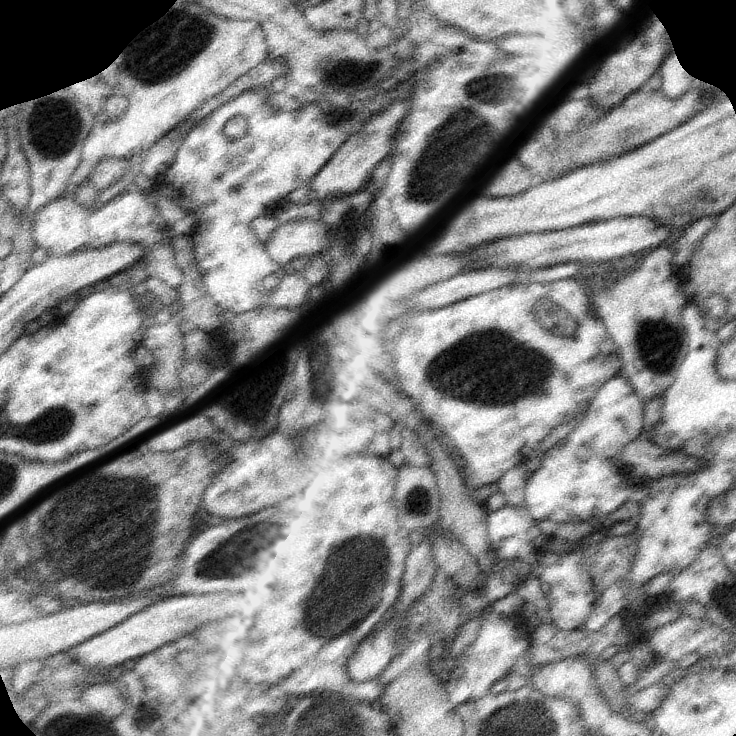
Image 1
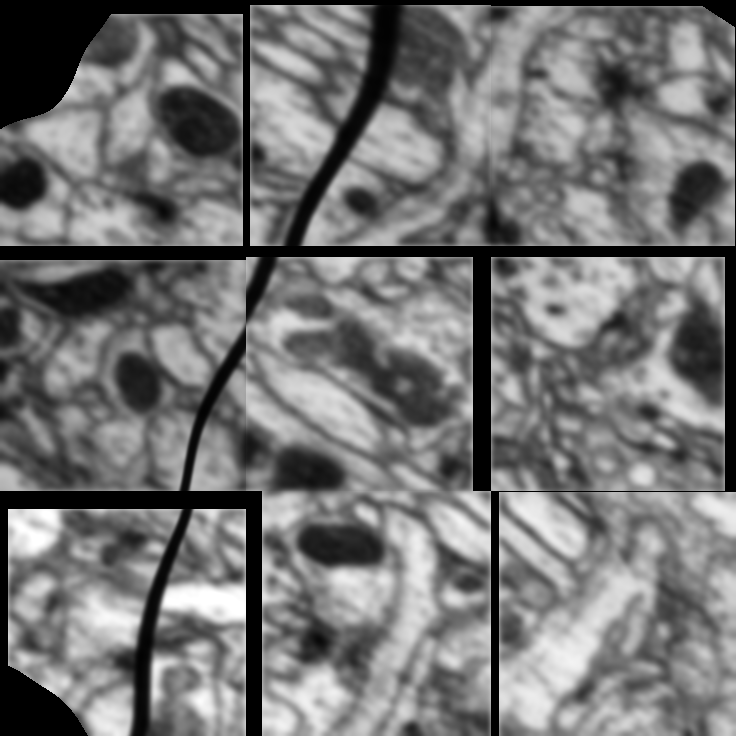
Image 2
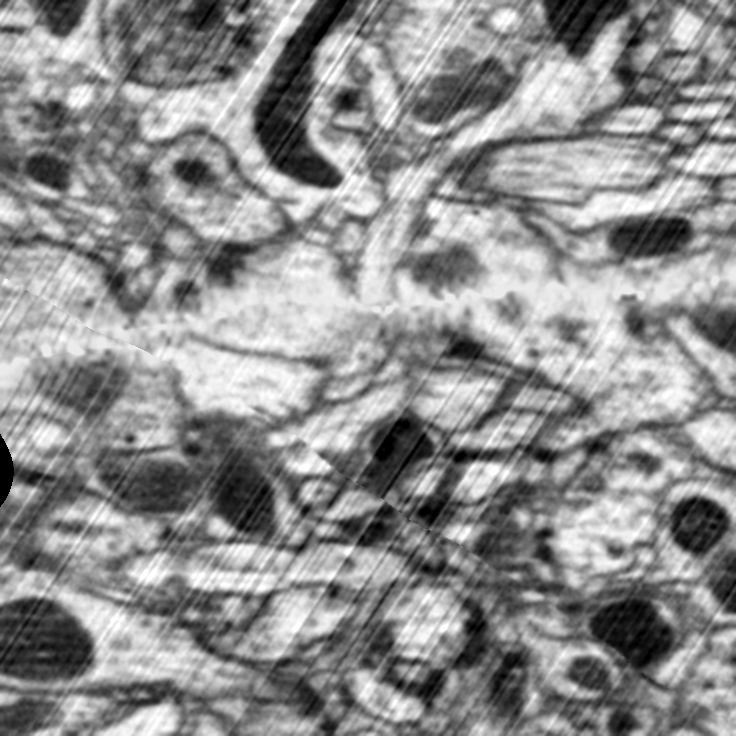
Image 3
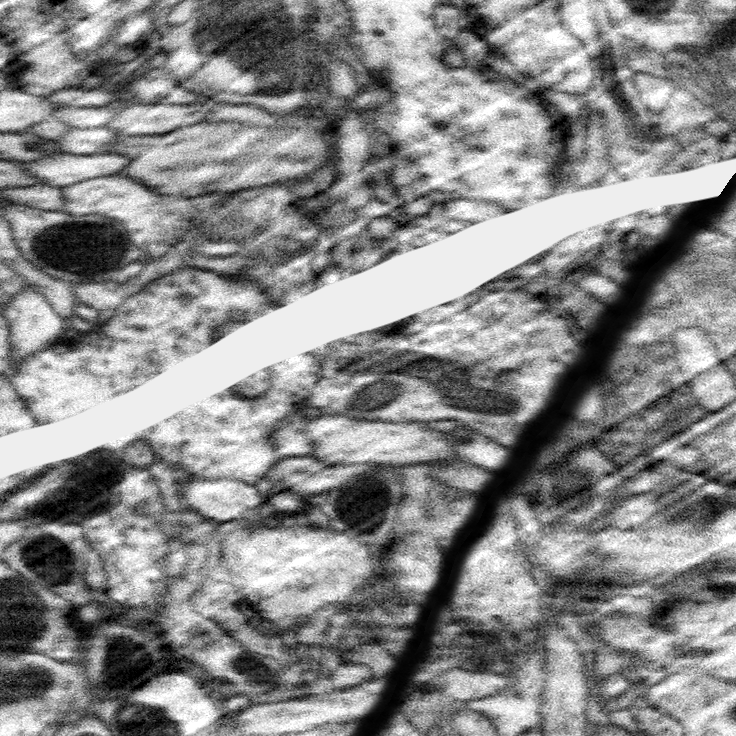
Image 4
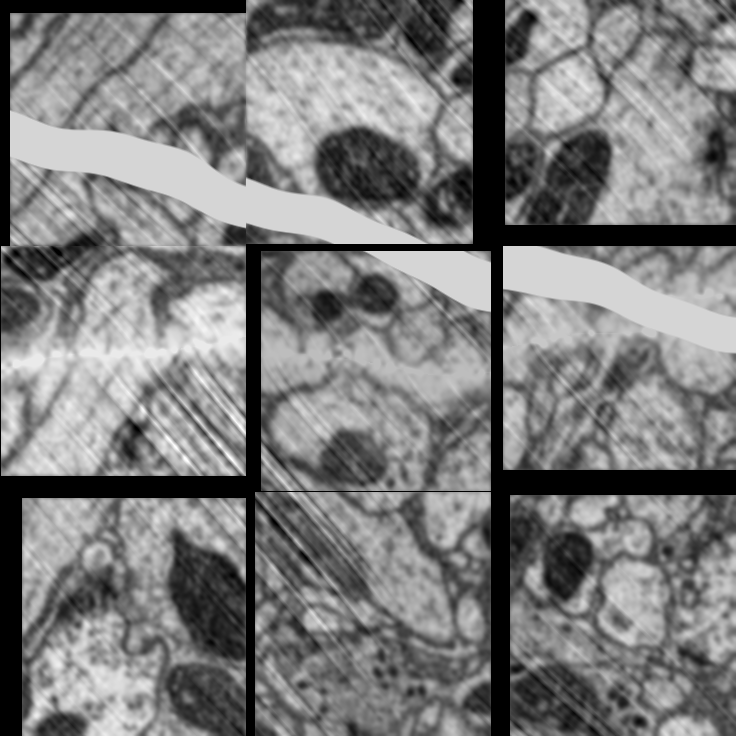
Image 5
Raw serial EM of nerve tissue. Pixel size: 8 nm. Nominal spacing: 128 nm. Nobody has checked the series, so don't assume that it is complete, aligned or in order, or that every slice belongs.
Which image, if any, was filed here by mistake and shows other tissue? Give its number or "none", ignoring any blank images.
5

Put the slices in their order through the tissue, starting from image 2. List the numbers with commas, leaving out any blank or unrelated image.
2, 4, 3, 1

